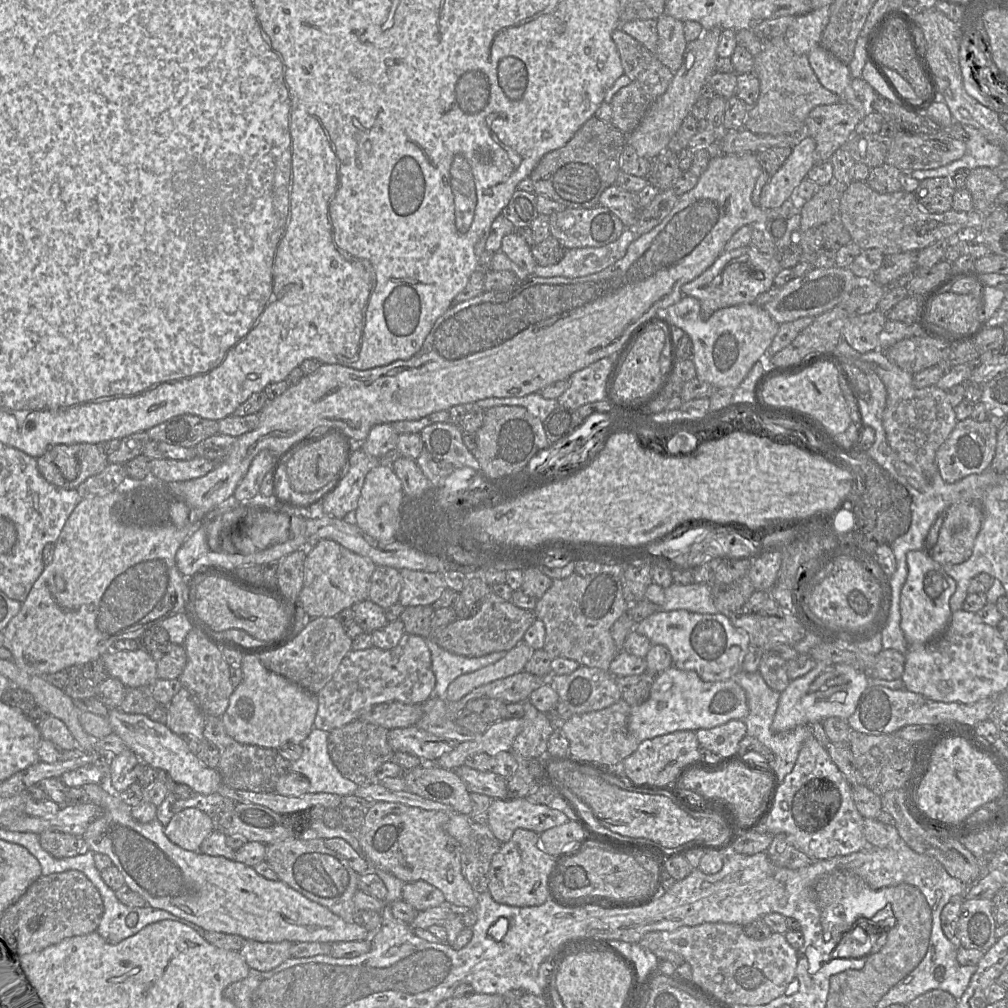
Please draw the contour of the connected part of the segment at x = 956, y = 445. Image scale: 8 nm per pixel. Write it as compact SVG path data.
M969 417L958 421L936 451L935 461L942 479L952 484L968 475L980 474L989 469L995 455L997 431L998 429L988 420L977 422Z

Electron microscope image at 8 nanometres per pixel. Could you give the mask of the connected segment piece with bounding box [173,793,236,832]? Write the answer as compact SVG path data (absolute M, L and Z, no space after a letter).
M217 793L196 796L175 801L174 814L186 808L195 807L205 812L212 820L214 830L225 832L230 826L236 802Z

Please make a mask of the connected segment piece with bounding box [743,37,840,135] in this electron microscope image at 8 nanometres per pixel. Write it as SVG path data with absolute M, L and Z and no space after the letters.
M783 37L763 42L763 49L755 57L753 69L760 82L760 96L758 102L749 107L743 128L755 134L804 133L805 121L812 109L837 103L840 98L819 82L808 56L795 53Z

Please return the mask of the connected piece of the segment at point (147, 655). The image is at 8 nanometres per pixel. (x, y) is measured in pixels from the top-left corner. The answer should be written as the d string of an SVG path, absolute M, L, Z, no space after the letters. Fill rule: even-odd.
M142 647L132 651L111 649L100 659L110 677L119 679L126 688L152 687L158 679L156 661L151 653Z

